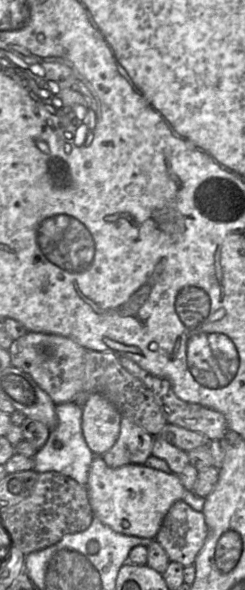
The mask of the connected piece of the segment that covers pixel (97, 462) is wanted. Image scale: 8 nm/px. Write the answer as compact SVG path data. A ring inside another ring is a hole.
M95 456L86 484L93 517L117 533L155 539L171 506L181 500L184 486L177 474L163 472L146 464L127 464L110 468L102 456Z

